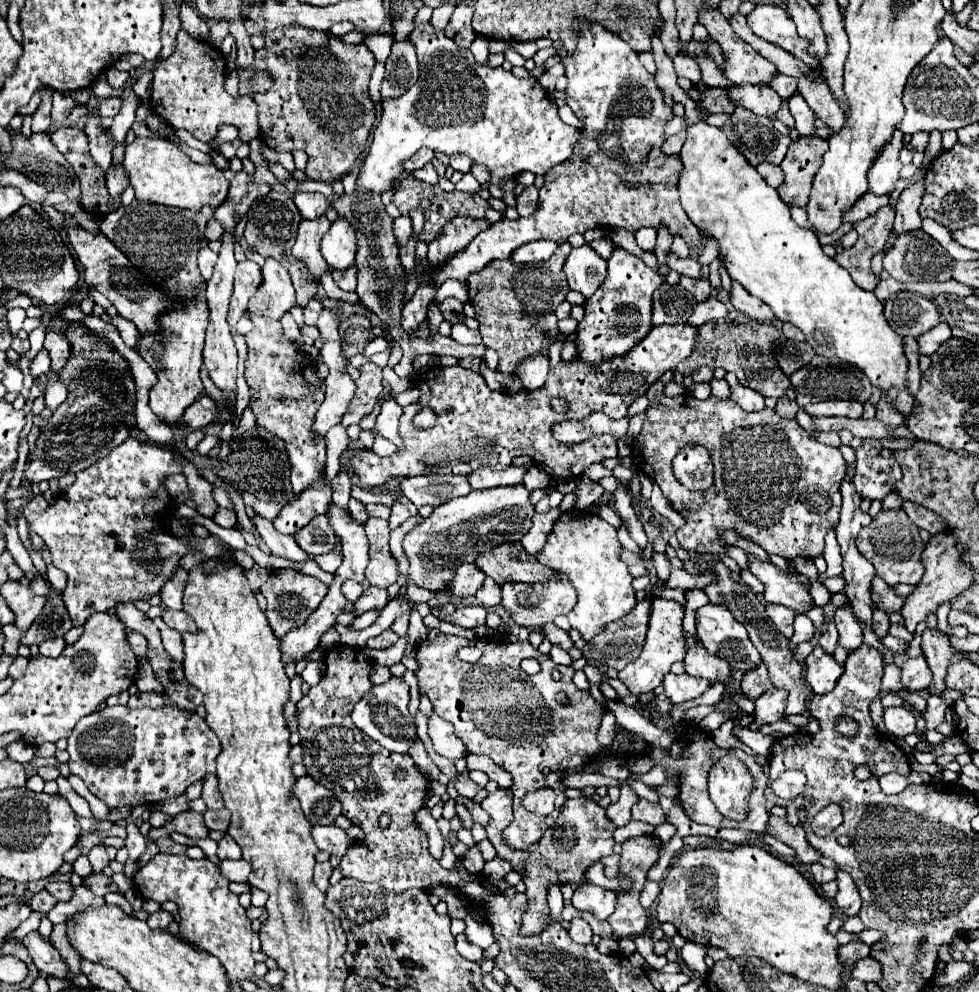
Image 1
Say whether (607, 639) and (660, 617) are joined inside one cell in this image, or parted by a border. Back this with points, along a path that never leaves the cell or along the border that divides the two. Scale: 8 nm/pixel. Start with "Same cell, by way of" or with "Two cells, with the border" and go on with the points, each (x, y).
Two cells, with the border (619, 671), (622, 671), (627, 666), (627, 663), (634, 661), (641, 654), (647, 636), (648, 626), (650, 623), (651, 599)

